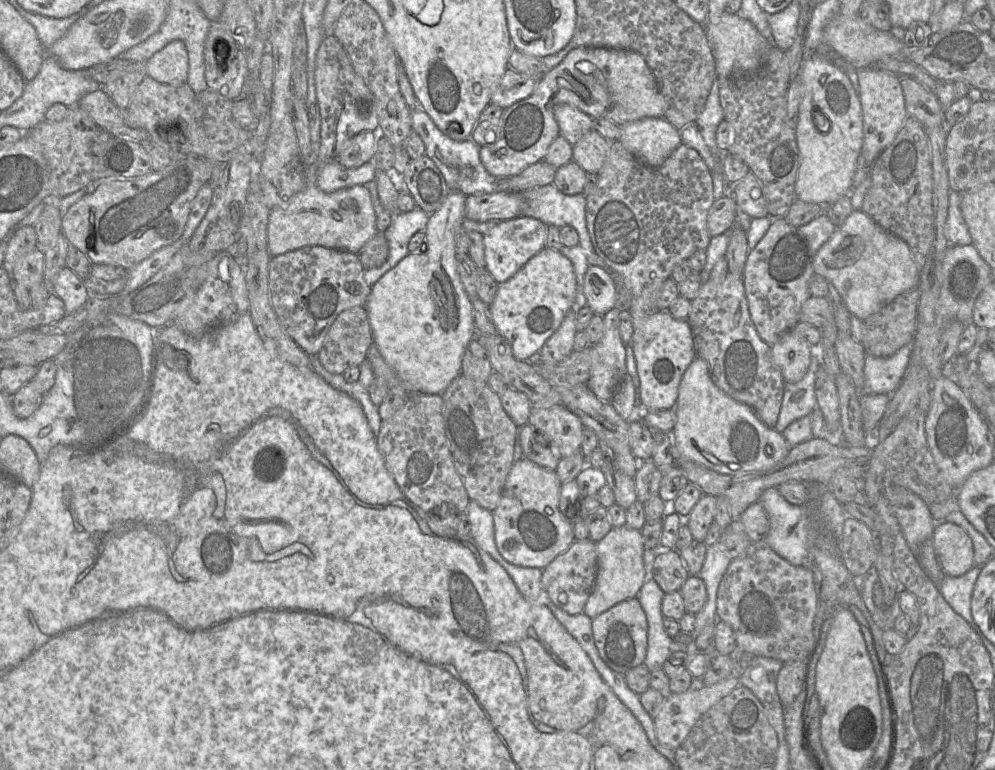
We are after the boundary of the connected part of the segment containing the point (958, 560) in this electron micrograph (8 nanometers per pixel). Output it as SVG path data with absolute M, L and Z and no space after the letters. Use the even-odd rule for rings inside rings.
M936 522L932 542L935 555L946 576L961 576L974 566L972 540L960 526Z

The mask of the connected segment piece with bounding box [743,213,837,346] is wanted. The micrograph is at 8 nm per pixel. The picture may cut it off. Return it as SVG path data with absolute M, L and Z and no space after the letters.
M825 213L803 226L793 226L778 218L757 246L749 250L743 273L751 320L760 338L772 346L800 322L801 308L811 296L809 281L815 273L813 260L837 227Z

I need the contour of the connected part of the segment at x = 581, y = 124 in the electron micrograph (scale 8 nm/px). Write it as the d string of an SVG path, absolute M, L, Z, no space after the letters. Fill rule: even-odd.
M569 104L555 107L554 117L559 126L559 135L571 145L578 142L582 136L593 128L593 118L585 112Z

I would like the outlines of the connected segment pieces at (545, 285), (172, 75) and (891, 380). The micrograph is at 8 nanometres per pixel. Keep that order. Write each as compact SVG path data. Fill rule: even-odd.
M544 247L509 280L498 285L496 296L489 305L493 323L498 333L511 345L513 355L518 360L528 360L539 352L545 342L558 329L568 311L575 306L576 275L570 259L560 250Z
M174 40L145 62L148 77L159 83L179 86L187 82L188 53L184 42Z
M911 345L901 347L888 358L867 354L862 394L891 395L900 384L911 358Z

